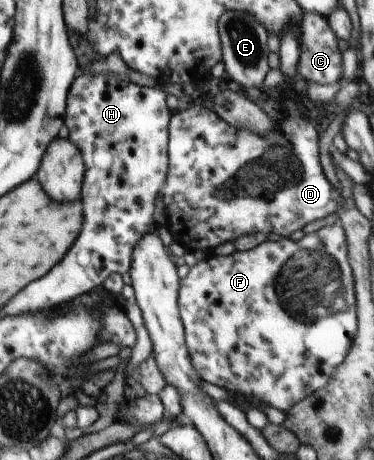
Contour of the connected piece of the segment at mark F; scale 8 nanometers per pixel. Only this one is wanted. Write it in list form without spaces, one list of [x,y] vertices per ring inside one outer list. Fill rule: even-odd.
[[[337,221],[333,225],[324,226],[315,232],[305,234],[301,240],[294,241],[290,238],[278,241],[266,241],[250,251],[235,251],[229,256],[212,257],[208,255],[194,267],[188,275],[180,280],[178,305],[181,320],[185,331],[185,342],[192,360],[194,369],[203,381],[214,383],[223,387],[229,393],[236,395],[252,396],[262,400],[277,410],[287,413],[295,403],[314,394],[317,389],[322,389],[334,374],[337,367],[344,361],[351,348],[355,333],[357,332],[357,303],[355,300],[355,281],[348,257],[348,244],[343,225]]]

